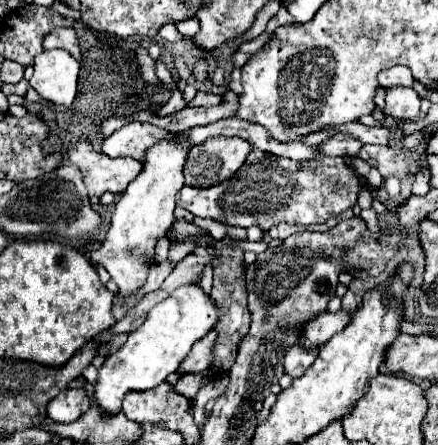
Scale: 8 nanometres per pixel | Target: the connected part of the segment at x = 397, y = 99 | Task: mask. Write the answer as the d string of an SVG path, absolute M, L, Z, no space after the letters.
M389 87L385 95L385 115L401 121L419 119L419 95L411 87Z

